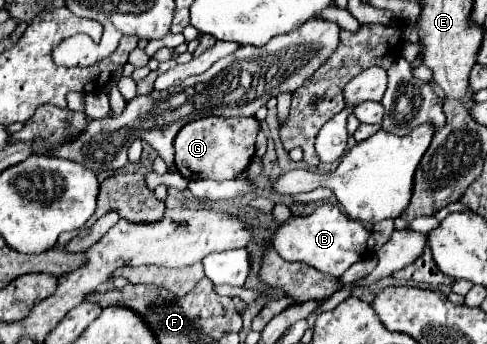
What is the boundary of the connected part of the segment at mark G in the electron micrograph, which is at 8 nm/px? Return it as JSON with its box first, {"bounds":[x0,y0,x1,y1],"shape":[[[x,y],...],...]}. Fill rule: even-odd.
{"bounds":[175,117,259,179],"shape":[[[203,117],[175,137],[175,167],[185,179],[237,179],[255,155],[259,121],[255,117]]]}

